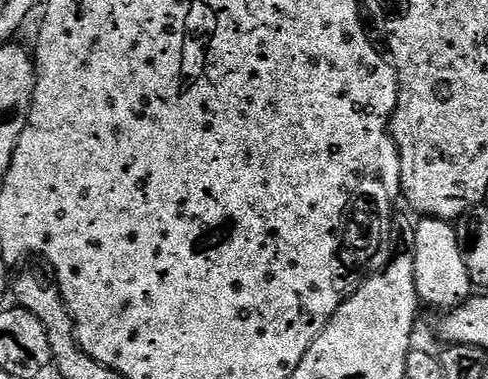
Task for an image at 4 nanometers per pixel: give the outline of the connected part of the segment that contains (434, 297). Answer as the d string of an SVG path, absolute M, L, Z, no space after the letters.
M422 217L421 223L415 226L415 280L417 281L417 296L422 303L429 306L445 306L452 308L464 302L471 294L471 283L467 276L467 268L463 265L463 252L459 252L456 229L446 219Z

